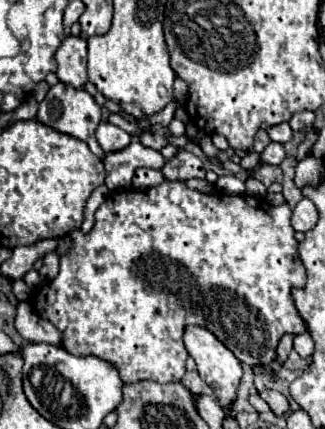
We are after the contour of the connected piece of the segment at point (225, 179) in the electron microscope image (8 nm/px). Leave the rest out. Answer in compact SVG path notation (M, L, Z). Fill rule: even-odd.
M224 174L218 178L218 182L214 184L214 188L218 192L226 192L226 194L244 194L246 186L242 180L238 180L234 174Z

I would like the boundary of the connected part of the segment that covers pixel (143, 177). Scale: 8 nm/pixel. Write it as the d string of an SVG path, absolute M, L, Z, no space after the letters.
M138 168L134 172L134 178L132 178L132 186L134 188L152 188L152 186L158 186L162 184L166 178L160 170L152 170L152 168Z

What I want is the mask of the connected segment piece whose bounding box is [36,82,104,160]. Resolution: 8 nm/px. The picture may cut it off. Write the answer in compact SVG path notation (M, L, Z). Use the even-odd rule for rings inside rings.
M58 82L54 84L46 98L40 102L40 108L38 108L38 116L36 120L40 120L42 124L58 130L58 132L64 132L64 134L70 134L70 136L76 136L84 142L88 142L90 150L100 158L104 160L104 150L100 148L100 144L96 142L94 138L94 130L98 128L100 124L100 104L84 90L84 88L74 88L70 84L64 84L64 82Z

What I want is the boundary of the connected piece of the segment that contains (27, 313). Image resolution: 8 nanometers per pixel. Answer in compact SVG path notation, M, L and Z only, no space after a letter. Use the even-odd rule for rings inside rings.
M18 302L14 326L18 334L28 342L58 344L58 328L54 328L48 320L42 320L26 302Z

